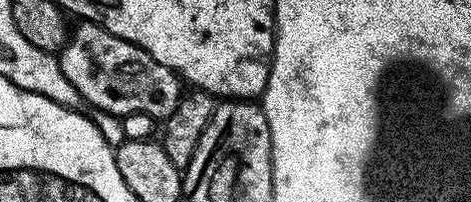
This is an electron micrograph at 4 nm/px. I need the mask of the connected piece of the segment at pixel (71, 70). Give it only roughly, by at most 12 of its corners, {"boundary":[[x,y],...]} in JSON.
{"boundary":[[79,20],[60,60],[85,101],[165,119],[178,74]]}

